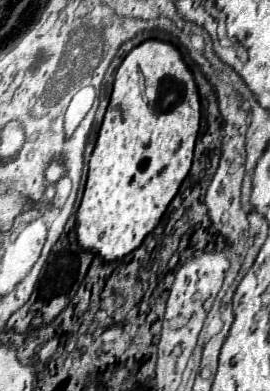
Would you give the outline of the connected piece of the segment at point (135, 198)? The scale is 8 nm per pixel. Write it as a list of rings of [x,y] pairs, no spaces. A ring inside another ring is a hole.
[[[147,39],[127,53],[115,73],[113,93],[97,135],[89,161],[87,185],[76,213],[77,239],[83,249],[91,249],[101,255],[101,259],[113,261],[137,249],[145,235],[155,229],[181,181],[189,173],[193,147],[199,133],[199,111],[201,105],[195,79],[181,59],[181,53],[171,43]]]

